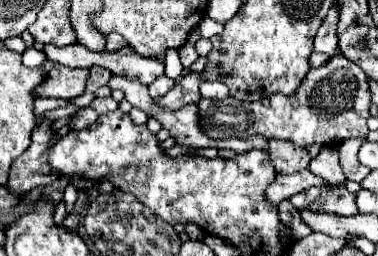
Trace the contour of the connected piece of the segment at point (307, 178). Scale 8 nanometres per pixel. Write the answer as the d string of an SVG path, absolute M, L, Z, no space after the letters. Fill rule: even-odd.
M304 169L292 175L276 175L276 179L266 189L266 197L270 203L278 205L282 199L290 199L292 195L310 187L332 187L332 185L328 185L328 181L324 181L322 177L316 177L308 169Z

